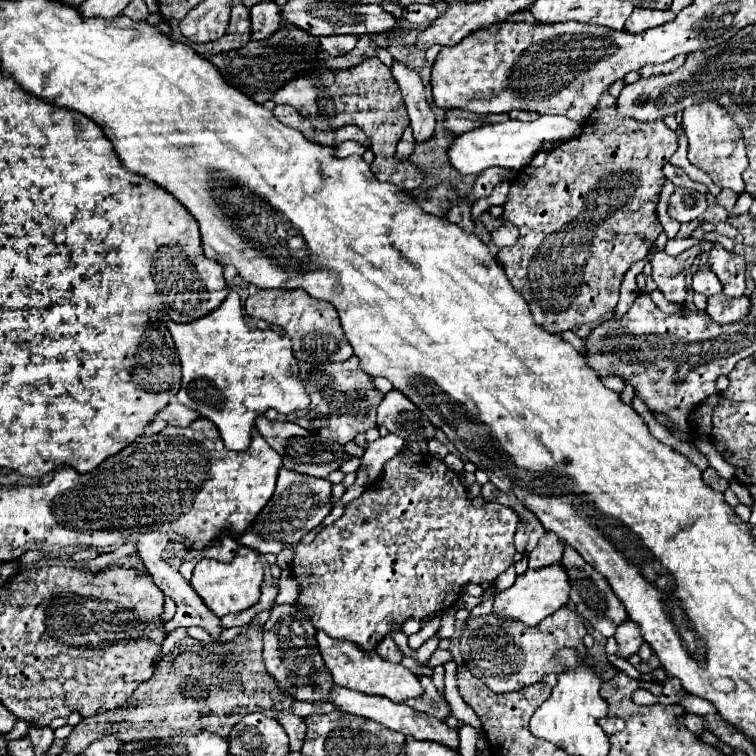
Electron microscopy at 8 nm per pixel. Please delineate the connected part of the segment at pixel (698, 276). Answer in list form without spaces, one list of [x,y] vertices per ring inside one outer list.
[[[707,268],[707,270],[697,270],[693,274],[693,290],[703,294],[703,296],[713,296],[721,292],[721,282],[717,276]]]

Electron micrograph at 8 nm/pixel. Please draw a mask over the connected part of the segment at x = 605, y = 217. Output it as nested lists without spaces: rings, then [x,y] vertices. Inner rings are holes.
[[[609,92],[603,94],[601,102],[597,106],[607,106],[607,108],[597,108],[589,120],[585,122],[583,126],[583,134],[579,138],[573,138],[569,140],[567,144],[561,144],[559,148],[551,150],[547,154],[547,162],[545,166],[541,168],[523,168],[517,178],[511,182],[511,190],[509,190],[509,196],[507,196],[507,202],[503,204],[505,212],[503,216],[513,222],[517,228],[519,228],[519,240],[515,246],[511,248],[501,248],[499,254],[497,254],[497,260],[501,262],[501,266],[505,268],[507,272],[507,278],[511,280],[513,288],[527,300],[529,308],[531,308],[531,314],[535,318],[535,322],[539,326],[543,326],[545,330],[553,332],[553,334],[561,334],[565,330],[573,330],[575,326],[581,326],[581,324],[589,324],[589,322],[597,322],[599,318],[603,318],[605,314],[611,314],[617,300],[619,300],[619,286],[621,286],[621,280],[625,276],[625,272],[631,268],[631,264],[643,260],[651,248],[651,244],[657,240],[657,236],[663,232],[663,226],[659,224],[657,220],[657,202],[659,202],[659,194],[663,190],[663,184],[665,184],[665,174],[663,174],[663,164],[669,162],[669,158],[673,156],[673,152],[677,150],[677,136],[673,130],[667,128],[667,124],[663,120],[653,120],[653,122],[639,122],[639,120],[633,120],[633,118],[623,118],[619,116],[613,108],[617,104],[617,98],[613,98]]]

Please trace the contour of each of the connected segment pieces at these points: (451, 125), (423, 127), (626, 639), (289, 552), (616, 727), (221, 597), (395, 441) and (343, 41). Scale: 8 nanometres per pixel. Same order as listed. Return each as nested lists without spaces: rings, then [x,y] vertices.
[[[447,110],[445,118],[443,118],[443,128],[457,136],[461,132],[469,132],[473,128],[479,128],[483,124],[501,123],[509,119],[509,115],[504,114],[487,114],[487,116],[479,116],[467,110]]]
[[[401,62],[393,64],[393,78],[397,80],[409,118],[411,118],[411,128],[413,128],[413,138],[415,142],[427,142],[433,138],[435,132],[435,114],[425,98],[423,92],[423,82],[419,78],[417,72],[413,72],[411,68],[407,68]]]
[[[623,622],[619,628],[617,628],[617,634],[615,634],[615,640],[617,640],[617,656],[619,658],[629,658],[633,656],[639,646],[643,644],[643,636],[639,632],[639,626],[635,622]]]
[[[289,545],[285,546],[285,548],[277,555],[276,564],[281,569],[288,569],[291,566],[294,556],[296,546]]]
[[[605,716],[605,718],[599,720],[599,726],[601,726],[601,728],[605,730],[605,734],[609,736],[609,734],[613,734],[613,732],[623,730],[623,728],[625,728],[625,722],[623,722],[621,718],[609,718],[609,716]]]
[[[241,546],[237,556],[233,558],[233,562],[229,562],[229,564],[217,562],[211,558],[203,558],[195,566],[193,576],[189,580],[189,584],[199,594],[199,598],[205,604],[209,604],[209,610],[215,612],[219,618],[223,618],[231,612],[243,612],[243,610],[251,608],[253,604],[257,604],[257,600],[261,596],[261,592],[259,592],[261,582],[263,582],[263,566],[261,566],[259,554],[247,546]]]
[[[387,434],[385,438],[379,438],[367,446],[367,450],[361,458],[361,466],[367,468],[369,482],[377,482],[381,478],[385,462],[389,458],[393,458],[395,454],[399,454],[404,446],[405,440],[395,434]]]
[[[325,36],[325,38],[319,38],[319,44],[331,56],[339,56],[339,54],[347,54],[355,48],[357,36]]]

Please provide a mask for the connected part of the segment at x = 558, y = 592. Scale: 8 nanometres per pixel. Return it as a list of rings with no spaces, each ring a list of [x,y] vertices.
[[[561,564],[549,566],[549,568],[539,568],[539,570],[527,570],[525,574],[517,576],[515,584],[503,592],[497,594],[493,614],[501,614],[507,618],[517,618],[525,626],[537,626],[541,620],[557,612],[569,602],[569,578],[565,576],[565,570]]]

